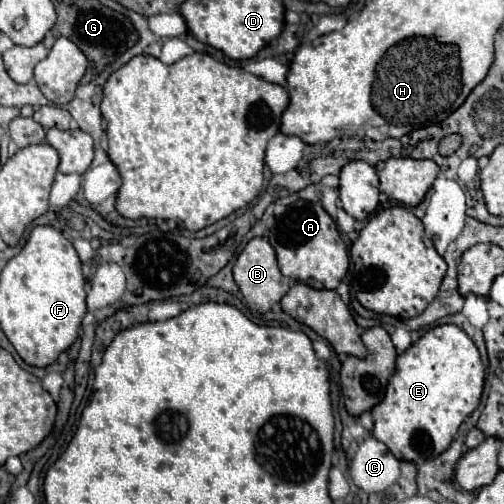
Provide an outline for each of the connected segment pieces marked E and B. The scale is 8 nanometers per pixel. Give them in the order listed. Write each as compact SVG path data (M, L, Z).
M438 325L422 335L410 349L398 355L396 373L386 387L386 397L372 409L374 431L372 435L386 443L386 447L400 461L416 461L418 457L430 459L446 451L460 427L460 423L478 407L484 388L484 365L472 339L456 325Z
M264 237L250 239L248 245L244 247L244 251L238 255L238 259L234 263L234 281L240 287L246 303L252 309L256 309L258 313L270 311L272 305L278 303L288 293L288 289L290 289L290 279L280 273L278 263L276 263L274 247Z

